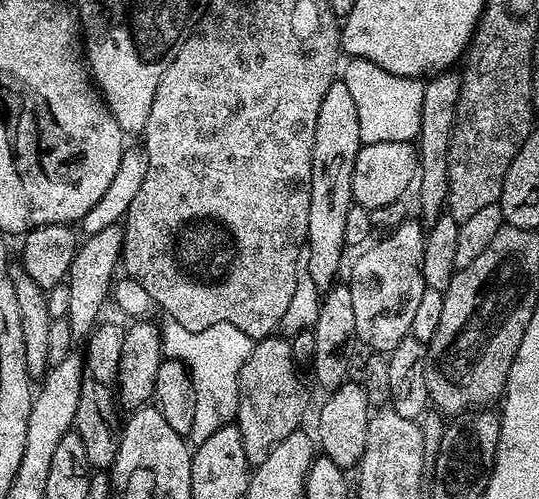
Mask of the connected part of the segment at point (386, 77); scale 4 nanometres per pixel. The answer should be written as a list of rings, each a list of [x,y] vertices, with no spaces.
[[[350,58],[349,64],[343,67],[343,82],[355,100],[355,109],[359,112],[359,137],[362,144],[378,143],[379,141],[403,141],[404,143],[416,140],[423,113],[423,89],[425,83],[421,79],[412,79],[391,73],[379,65],[366,59]]]

